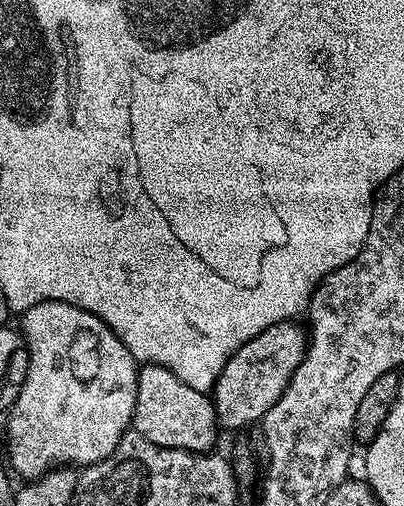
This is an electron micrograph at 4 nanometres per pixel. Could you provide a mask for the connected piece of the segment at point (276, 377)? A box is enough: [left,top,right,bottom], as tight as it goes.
[213,321,309,431]

